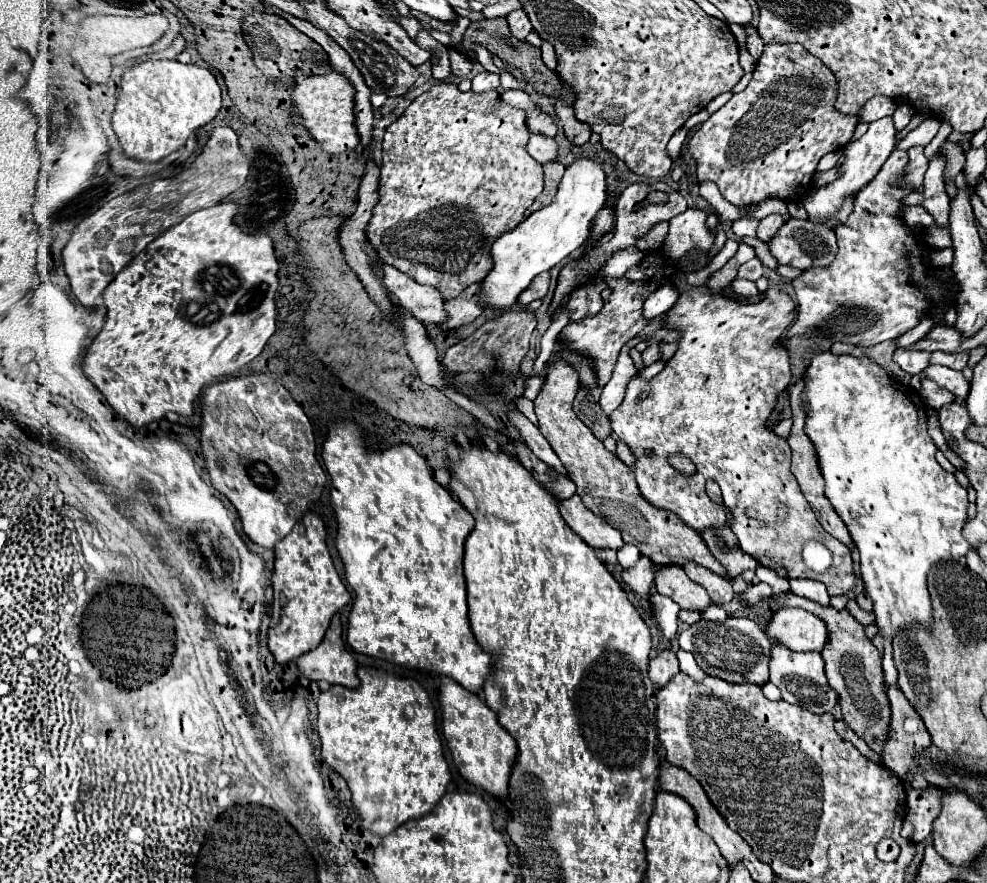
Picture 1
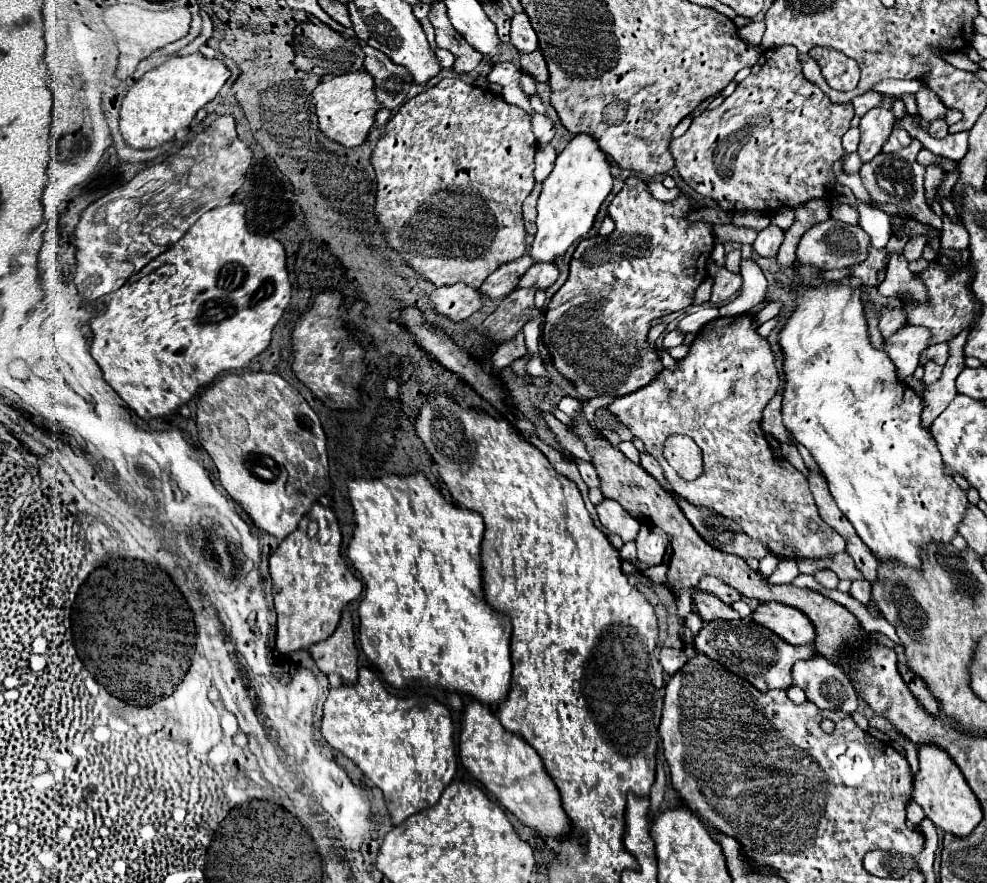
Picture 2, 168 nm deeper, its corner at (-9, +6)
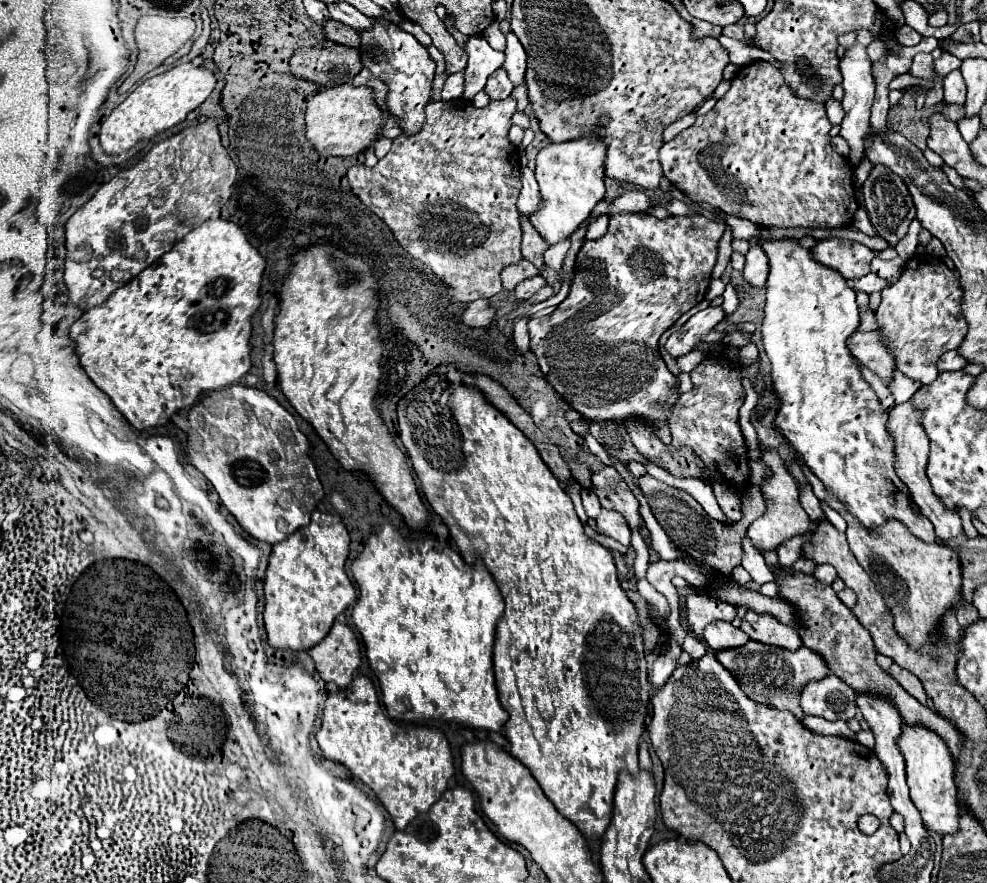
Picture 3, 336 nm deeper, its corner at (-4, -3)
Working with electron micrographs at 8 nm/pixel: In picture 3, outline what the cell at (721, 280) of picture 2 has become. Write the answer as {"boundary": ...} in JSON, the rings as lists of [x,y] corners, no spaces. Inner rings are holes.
{"boundary":[[[705,308],[701,312],[697,312],[695,316],[691,316],[679,330],[675,330],[665,348],[671,356],[679,358],[679,356],[685,356],[689,352],[695,350],[697,344],[701,342],[707,342],[707,336],[711,334],[711,330],[723,320],[723,310],[721,308]]]}

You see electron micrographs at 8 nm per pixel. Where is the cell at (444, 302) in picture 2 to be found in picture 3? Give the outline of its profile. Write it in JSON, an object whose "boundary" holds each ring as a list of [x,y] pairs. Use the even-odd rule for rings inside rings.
{"boundary":[[[475,300],[471,304],[467,304],[465,312],[463,312],[463,322],[471,328],[485,328],[493,322],[497,314],[497,308],[493,304],[489,304],[489,300]]]}

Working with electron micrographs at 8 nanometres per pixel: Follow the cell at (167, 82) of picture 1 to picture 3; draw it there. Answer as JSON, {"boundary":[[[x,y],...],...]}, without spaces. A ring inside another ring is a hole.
{"boundary":[[[177,64],[171,70],[147,78],[139,84],[101,124],[99,142],[107,154],[121,154],[127,152],[139,140],[149,140],[155,134],[183,122],[185,116],[201,106],[215,88],[217,78],[213,72],[205,68],[197,68],[193,64]]]}

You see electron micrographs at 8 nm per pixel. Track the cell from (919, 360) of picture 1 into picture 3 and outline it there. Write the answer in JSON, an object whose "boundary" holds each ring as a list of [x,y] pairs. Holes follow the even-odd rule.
{"boundary":[[[949,350],[945,352],[939,362],[937,362],[937,370],[939,372],[949,372],[949,370],[963,370],[969,362],[963,360],[963,356],[959,356],[957,350]]]}

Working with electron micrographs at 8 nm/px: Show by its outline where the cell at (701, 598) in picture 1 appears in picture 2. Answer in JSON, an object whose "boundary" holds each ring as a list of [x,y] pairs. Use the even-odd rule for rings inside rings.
{"boundary":[[[696,587],[690,589],[690,591],[692,591],[692,603],[696,605],[696,609],[698,609],[698,613],[702,615],[704,621],[740,619],[740,615],[728,603],[720,603],[720,599],[716,599],[716,595],[708,595],[706,591],[700,591]]]}

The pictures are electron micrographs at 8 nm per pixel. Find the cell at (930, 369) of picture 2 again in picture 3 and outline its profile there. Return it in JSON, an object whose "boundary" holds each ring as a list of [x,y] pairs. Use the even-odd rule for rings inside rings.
{"boundary":[[[915,254],[905,262],[897,284],[881,292],[881,304],[875,312],[879,332],[887,348],[895,356],[895,370],[905,376],[929,384],[935,380],[937,360],[943,352],[957,348],[967,336],[967,322],[961,314],[961,284],[959,272],[943,264],[931,254]]]}

